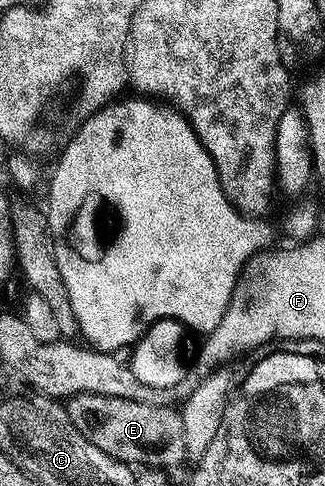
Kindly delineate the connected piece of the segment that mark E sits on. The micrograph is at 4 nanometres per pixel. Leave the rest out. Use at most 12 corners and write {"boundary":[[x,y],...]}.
{"boundary":[[80,393],[76,429],[124,465],[186,458],[173,407]]}

